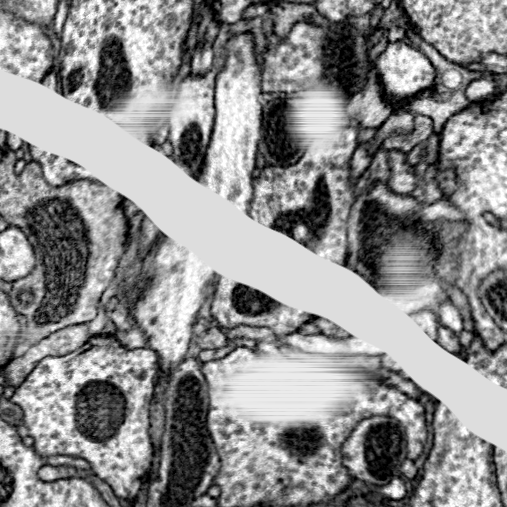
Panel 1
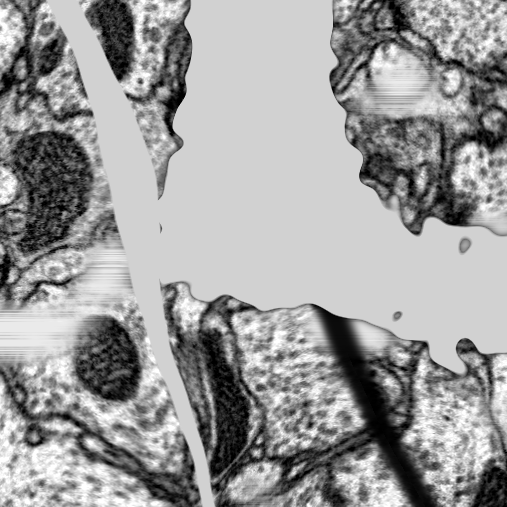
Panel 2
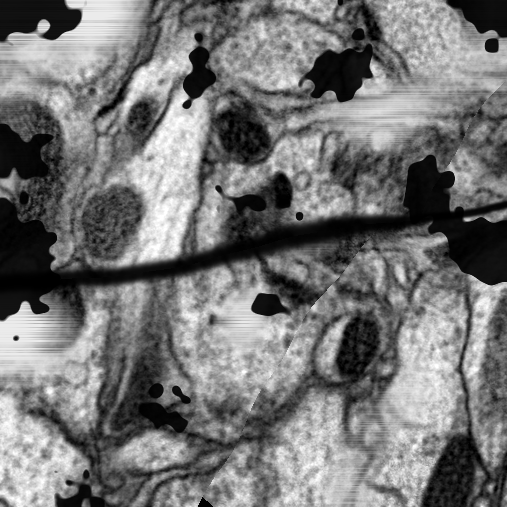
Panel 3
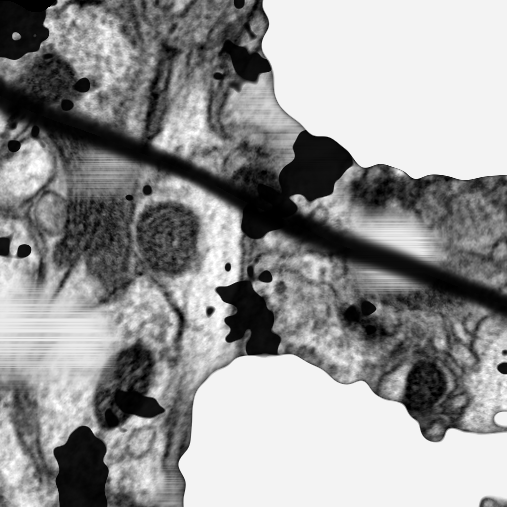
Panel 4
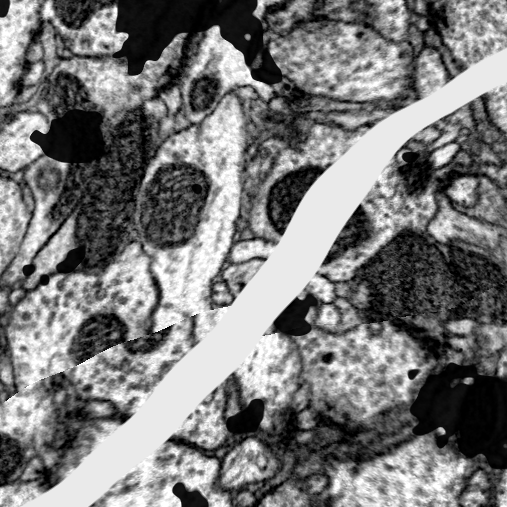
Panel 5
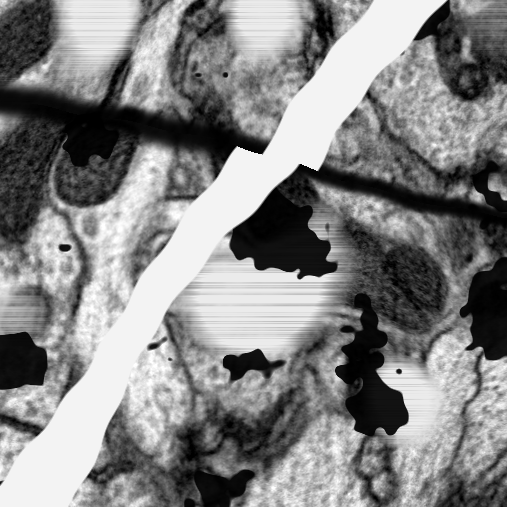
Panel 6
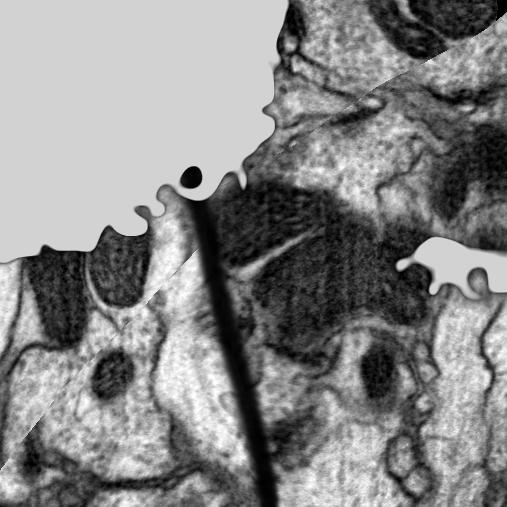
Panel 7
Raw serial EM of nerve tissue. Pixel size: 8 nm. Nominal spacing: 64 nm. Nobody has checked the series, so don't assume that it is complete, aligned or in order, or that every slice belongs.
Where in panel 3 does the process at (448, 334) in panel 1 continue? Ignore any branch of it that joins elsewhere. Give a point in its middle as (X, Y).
(397, 297)

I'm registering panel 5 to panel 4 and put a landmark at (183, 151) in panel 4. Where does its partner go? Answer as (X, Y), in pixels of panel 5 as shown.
(220, 77)

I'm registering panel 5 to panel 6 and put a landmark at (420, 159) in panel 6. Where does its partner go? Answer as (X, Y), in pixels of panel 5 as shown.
(497, 129)

